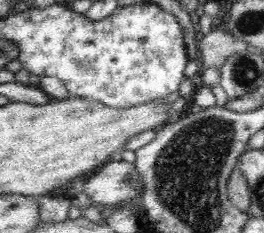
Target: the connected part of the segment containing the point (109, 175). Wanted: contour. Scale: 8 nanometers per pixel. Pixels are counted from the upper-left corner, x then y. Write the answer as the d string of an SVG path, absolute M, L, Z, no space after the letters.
M125 161L107 162L99 171L93 173L89 179L85 179L83 192L97 207L115 206L127 199L133 199L136 193L129 188L126 175L139 175L135 172L135 165Z

